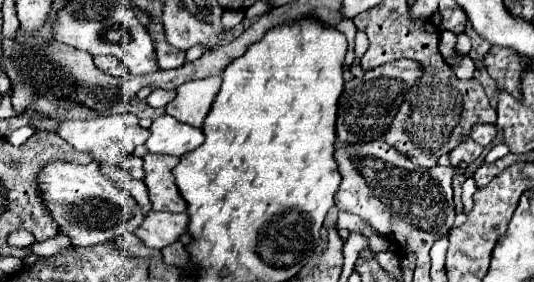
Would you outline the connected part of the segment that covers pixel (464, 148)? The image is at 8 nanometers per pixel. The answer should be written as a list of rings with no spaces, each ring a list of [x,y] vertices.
[[[470,136],[462,138],[462,142],[458,144],[458,148],[454,148],[454,152],[450,152],[450,164],[458,166],[460,162],[472,162],[474,158],[478,158],[482,154],[482,146],[478,146],[478,142],[474,142]]]

